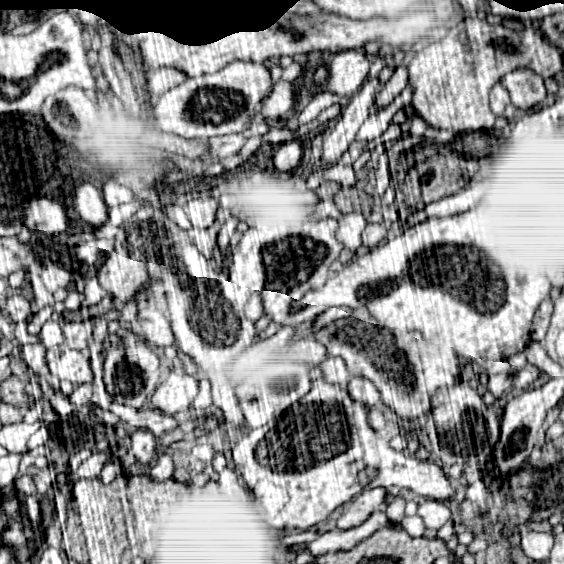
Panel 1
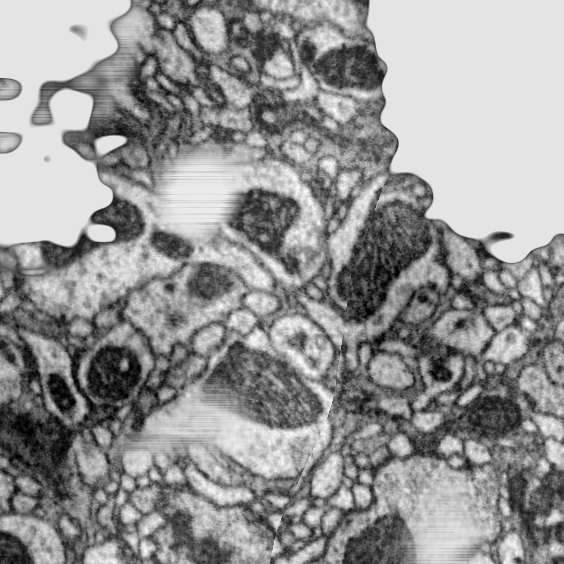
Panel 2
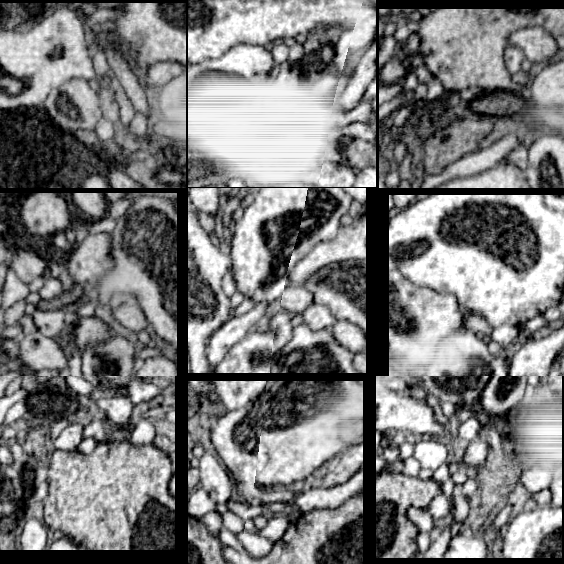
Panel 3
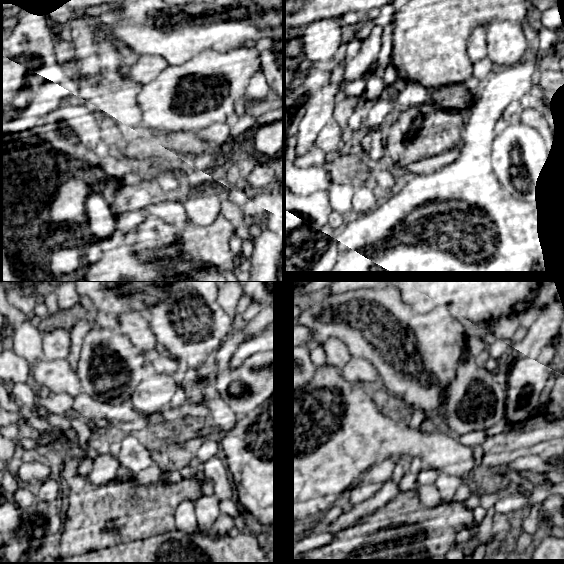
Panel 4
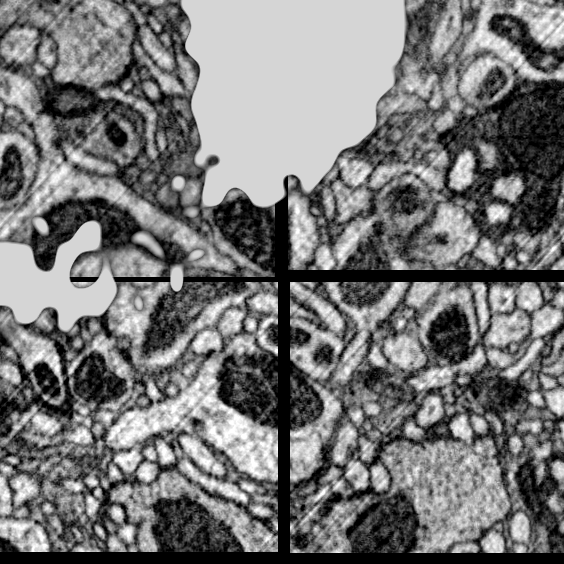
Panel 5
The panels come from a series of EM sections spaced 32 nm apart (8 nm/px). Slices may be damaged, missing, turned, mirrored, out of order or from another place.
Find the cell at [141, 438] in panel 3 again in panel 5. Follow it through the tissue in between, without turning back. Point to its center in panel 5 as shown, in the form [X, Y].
[410, 429]

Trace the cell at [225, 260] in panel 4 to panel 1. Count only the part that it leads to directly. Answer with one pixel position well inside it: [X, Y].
[206, 240]

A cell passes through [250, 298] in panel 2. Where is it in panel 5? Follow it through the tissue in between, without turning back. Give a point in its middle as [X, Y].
[267, 303]

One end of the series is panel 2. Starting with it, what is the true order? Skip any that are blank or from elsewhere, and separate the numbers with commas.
2, 3, 1, 5, 4

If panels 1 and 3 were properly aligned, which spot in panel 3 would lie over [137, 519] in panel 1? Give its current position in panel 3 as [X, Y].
[119, 488]

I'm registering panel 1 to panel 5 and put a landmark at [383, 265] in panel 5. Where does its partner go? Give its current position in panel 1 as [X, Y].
[196, 310]

